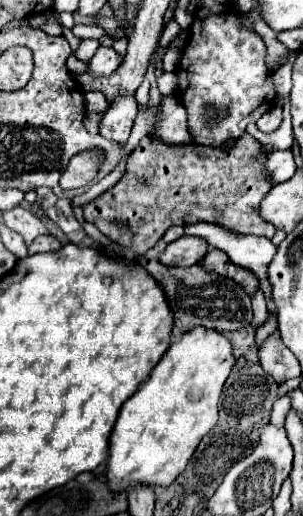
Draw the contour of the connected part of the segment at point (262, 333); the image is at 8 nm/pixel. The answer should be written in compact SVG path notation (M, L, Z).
M269 313L267 322L256 331L256 343L258 344L258 348L260 348L264 340L270 336L270 334L277 330L277 327L278 324L276 318Z

